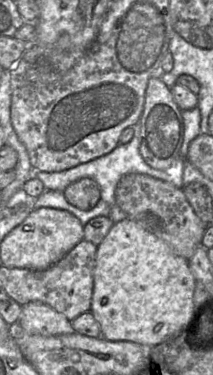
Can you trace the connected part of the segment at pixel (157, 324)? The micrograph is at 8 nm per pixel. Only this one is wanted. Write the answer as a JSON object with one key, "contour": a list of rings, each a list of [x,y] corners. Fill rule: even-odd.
{"contour":[[[126,218],[113,224],[98,245],[93,269],[93,295],[90,312],[101,328],[101,336],[110,341],[132,341],[154,347],[178,334],[188,335],[197,310],[193,301],[196,279],[188,260],[138,222]]]}

